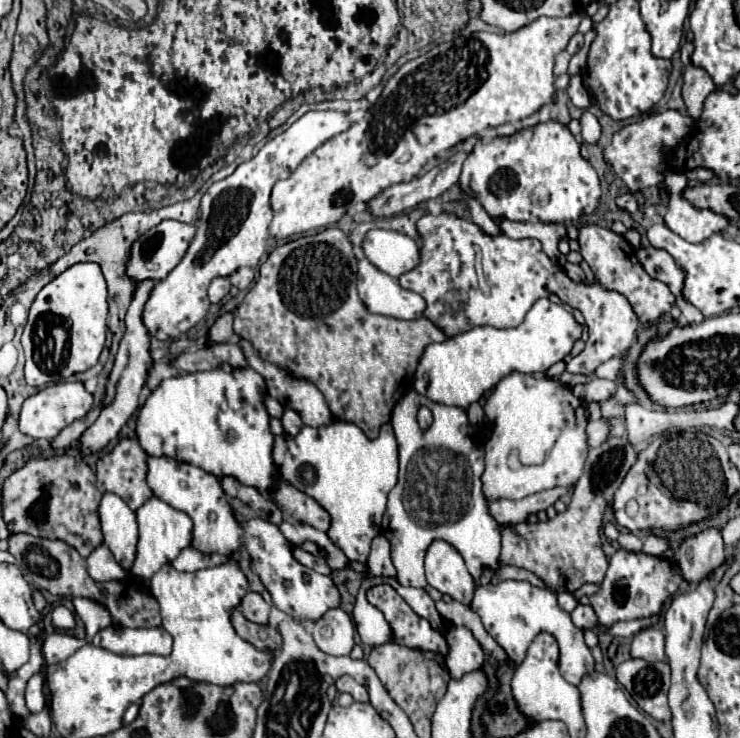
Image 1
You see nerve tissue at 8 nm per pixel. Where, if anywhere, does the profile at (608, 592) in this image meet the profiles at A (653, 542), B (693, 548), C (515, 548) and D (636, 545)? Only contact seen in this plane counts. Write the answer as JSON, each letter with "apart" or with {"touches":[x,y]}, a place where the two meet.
{"A":{"touches":[651,554]},"B":{"touches":[679,569]},"C":{"touches":[605,571]},"D":{"touches":[629,550]}}

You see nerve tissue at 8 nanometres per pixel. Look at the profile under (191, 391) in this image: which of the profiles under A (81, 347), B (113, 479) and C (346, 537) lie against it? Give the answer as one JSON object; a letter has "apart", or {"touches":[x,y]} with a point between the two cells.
{"A":"apart","B":{"touches":[141,446]},"C":{"touches":[272,458]}}

